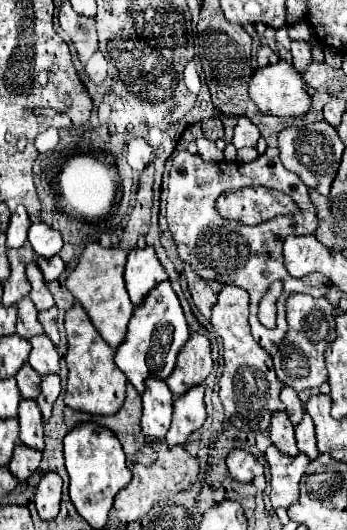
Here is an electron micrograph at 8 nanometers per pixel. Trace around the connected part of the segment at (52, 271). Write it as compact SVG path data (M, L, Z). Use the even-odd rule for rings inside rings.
M38 256L36 262L38 262L38 266L40 266L40 270L42 270L44 278L46 278L46 282L56 280L56 278L64 272L64 262L62 262L60 256L52 256L52 258L42 258L42 256Z

